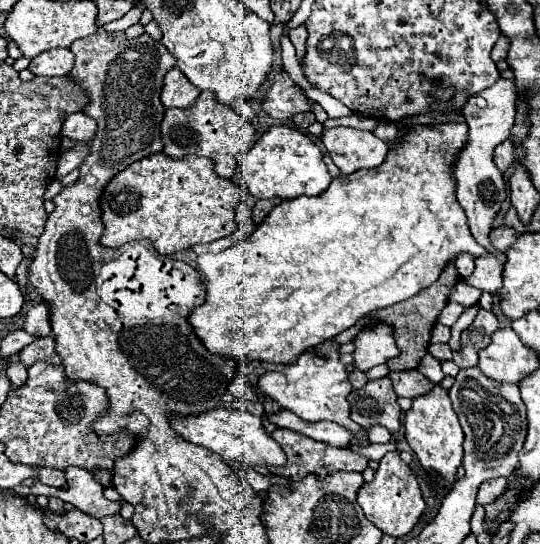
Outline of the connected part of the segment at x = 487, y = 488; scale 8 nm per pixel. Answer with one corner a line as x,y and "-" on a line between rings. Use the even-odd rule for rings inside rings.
491,478
491,480
485,480
485,482
479,486
477,502
479,502
481,506
493,502
497,496
503,494
505,488
507,488
507,478

